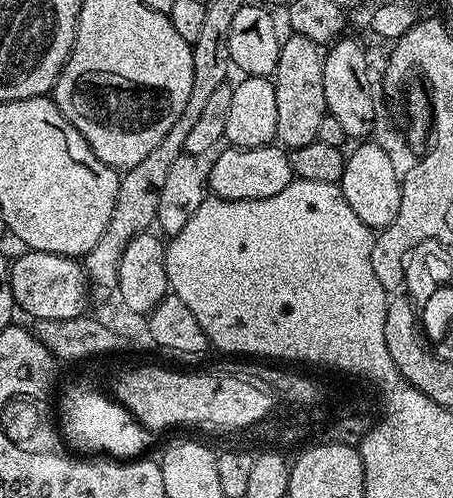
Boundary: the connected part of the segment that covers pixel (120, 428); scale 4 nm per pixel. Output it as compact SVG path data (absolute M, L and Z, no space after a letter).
M87 376L75 377L57 395L55 409L59 432L64 444L81 455L106 455L121 461L144 456L155 439L149 428L142 425L116 398L96 391L96 381Z

